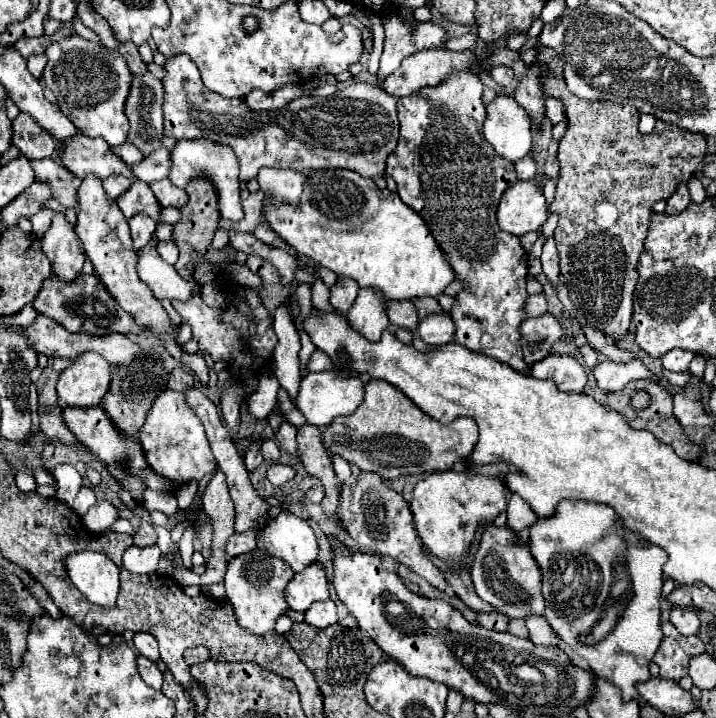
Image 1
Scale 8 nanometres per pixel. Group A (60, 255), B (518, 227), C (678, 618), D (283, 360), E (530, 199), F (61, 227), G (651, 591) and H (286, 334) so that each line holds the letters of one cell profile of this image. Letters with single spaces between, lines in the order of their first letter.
A F
B E
C
D H
G

